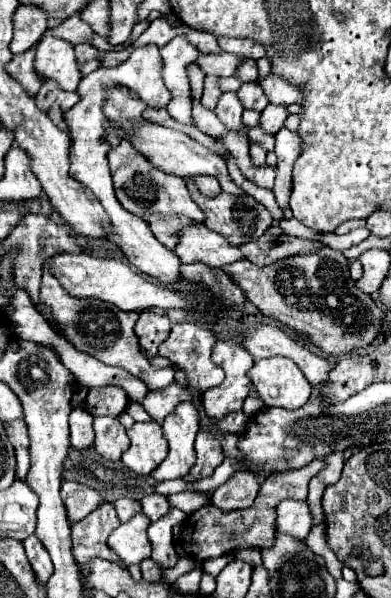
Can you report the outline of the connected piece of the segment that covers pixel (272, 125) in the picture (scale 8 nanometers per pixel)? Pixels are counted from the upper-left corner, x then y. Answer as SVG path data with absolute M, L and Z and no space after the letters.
M269 104L261 114L261 128L265 128L271 134L277 134L285 126L287 118L289 118L289 106Z

